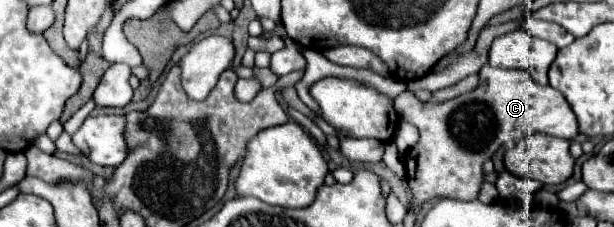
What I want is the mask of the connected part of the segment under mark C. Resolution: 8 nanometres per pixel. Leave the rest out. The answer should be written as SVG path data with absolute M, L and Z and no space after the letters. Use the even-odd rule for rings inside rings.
M484 66L480 70L480 80L482 84L458 98L452 98L448 102L432 104L432 102L422 102L418 100L412 92L402 92L394 100L394 108L400 114L402 120L414 124L420 132L420 140L416 146L412 146L404 154L404 168L408 176L408 190L412 194L415 205L420 205L435 197L458 198L458 200L474 200L480 192L480 184L484 178L482 172L482 162L492 158L492 154L507 140L515 141L532 134L532 132L544 132L550 136L558 136L564 140L574 140L578 132L578 120L562 96L562 92L550 88L550 84L540 86L540 84L530 84L528 72L522 70L500 70L492 66Z

